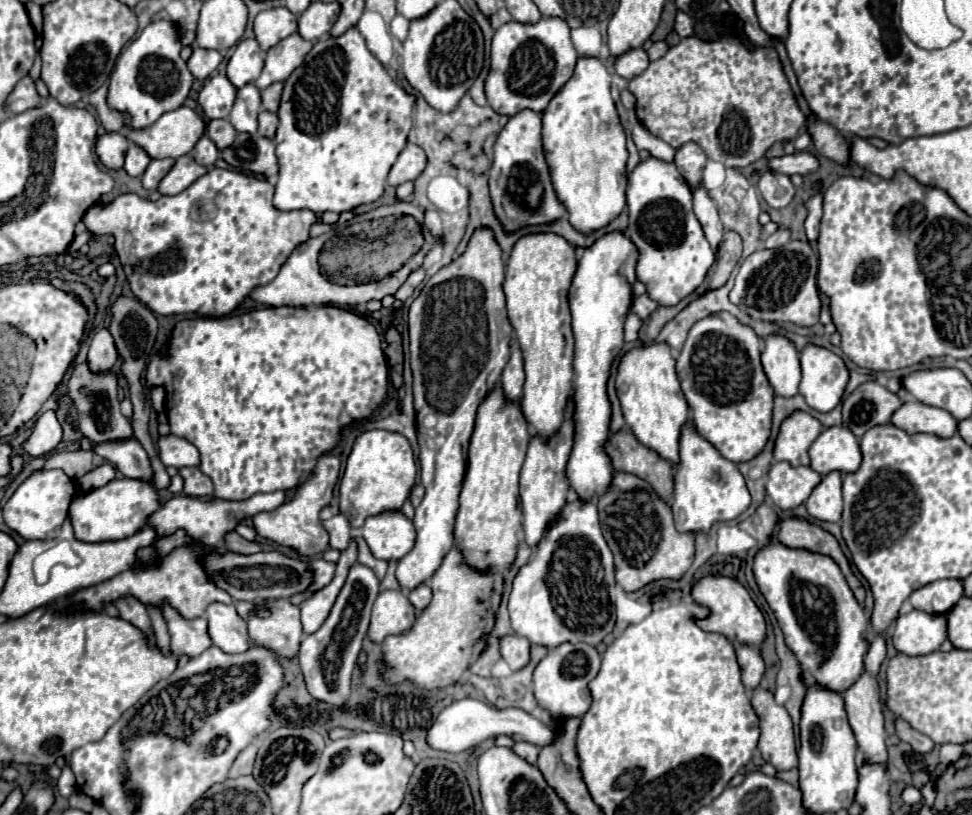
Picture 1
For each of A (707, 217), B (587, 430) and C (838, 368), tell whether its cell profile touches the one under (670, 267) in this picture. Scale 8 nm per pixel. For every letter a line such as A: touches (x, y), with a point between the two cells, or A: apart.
A: touches (699, 222)
B: touches (638, 252)
C: apart

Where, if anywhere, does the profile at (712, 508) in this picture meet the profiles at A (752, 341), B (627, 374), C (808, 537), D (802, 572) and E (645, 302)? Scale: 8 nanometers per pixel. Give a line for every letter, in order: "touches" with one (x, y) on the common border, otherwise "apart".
A: touches (711, 444)
B: touches (678, 441)
C: apart
D: apart
E: apart

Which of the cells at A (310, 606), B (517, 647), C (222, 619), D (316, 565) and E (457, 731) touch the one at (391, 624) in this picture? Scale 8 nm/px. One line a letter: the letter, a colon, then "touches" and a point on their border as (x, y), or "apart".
A: apart
B: apart
C: apart
D: apart
E: apart

